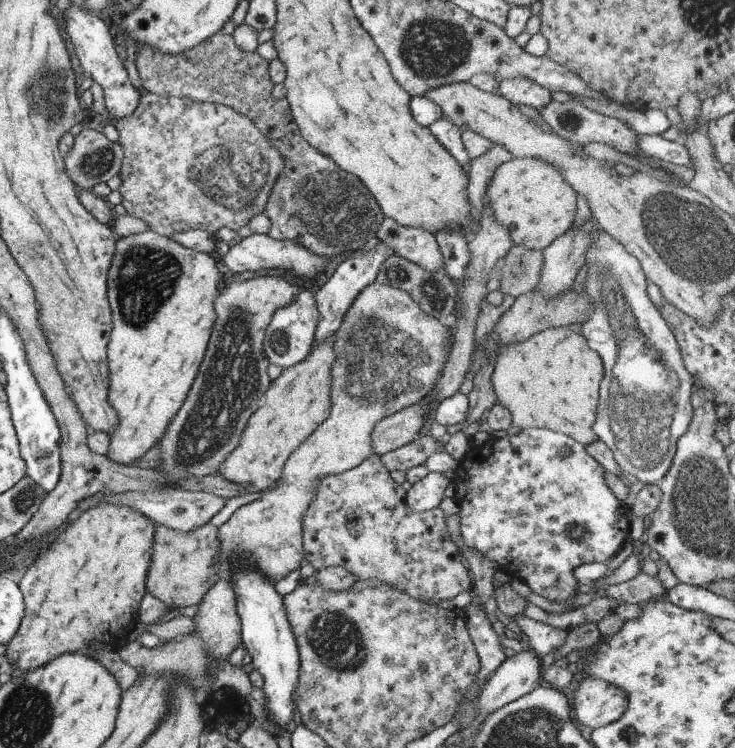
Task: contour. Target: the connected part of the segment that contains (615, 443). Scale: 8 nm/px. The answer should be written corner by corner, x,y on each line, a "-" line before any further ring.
600,228
593,238
593,246
585,254
584,265
587,277
583,280
582,290
587,292
589,300
593,302
593,310
589,320
580,325
580,333
585,337
587,346
599,355
603,368
591,430
611,450
621,472
633,475
644,484
658,482
670,466
676,440
685,434
692,417
693,408
689,400
692,376
683,366
669,327
647,296
647,280
637,260

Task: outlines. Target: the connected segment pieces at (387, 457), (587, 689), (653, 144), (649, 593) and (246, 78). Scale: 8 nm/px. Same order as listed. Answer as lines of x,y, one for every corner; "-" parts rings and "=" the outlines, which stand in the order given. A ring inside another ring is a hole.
420,432
418,438
411,442
382,454
381,464
387,468
389,472
399,471
406,472
410,468
425,464
425,460
435,452
443,452
444,444
439,444
437,440
433,440
433,436
428,433
=
585,676
575,688
571,700
573,720
591,730
615,722
625,708
627,696
621,688
589,676
=
635,133
637,148
647,157
657,158
669,164
687,166
689,168
689,152
681,141
668,141
660,135
641,135
=
638,573
634,578
616,585
609,585
605,589
605,597
615,599
617,604
642,604
661,596
665,588
661,586
659,578
=
223,29
197,46
173,56
161,54
155,48
149,48
139,42
135,42
135,47
137,50
135,68
145,92
155,93
161,97
185,97
200,103
217,103
231,107
237,114
246,116
263,133
263,136
278,148
283,158
283,168
269,190
264,207
264,213
270,220
267,234
272,239
295,240
299,246
307,248
307,252
330,257
341,256
342,252
362,247
365,242
377,236
380,213
376,200
357,176
343,172
341,168
335,166
335,162
329,156
321,154
303,140
297,125
293,122
287,100
284,97
278,100
271,96
274,85
268,74
269,61
263,60
256,50
251,52
240,50
233,44
231,34
226,34

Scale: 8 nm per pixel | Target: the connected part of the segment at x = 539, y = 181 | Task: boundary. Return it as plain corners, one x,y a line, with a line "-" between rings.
512,158
502,162
494,170
485,193
493,218
509,230
515,246
542,251
572,226
576,192
563,180
561,172
545,160

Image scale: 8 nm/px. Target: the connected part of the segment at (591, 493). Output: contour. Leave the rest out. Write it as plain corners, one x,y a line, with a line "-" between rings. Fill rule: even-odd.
525,428
511,435
495,435
482,445
471,447
453,470
451,483
459,507
461,540
467,548
497,562
497,570
525,583
541,598
564,603
577,590
579,582
573,577
574,568
589,562
605,563
629,539
629,508
605,485
604,471
582,444
565,434
-
573,526
581,526
585,536
571,538
569,530

